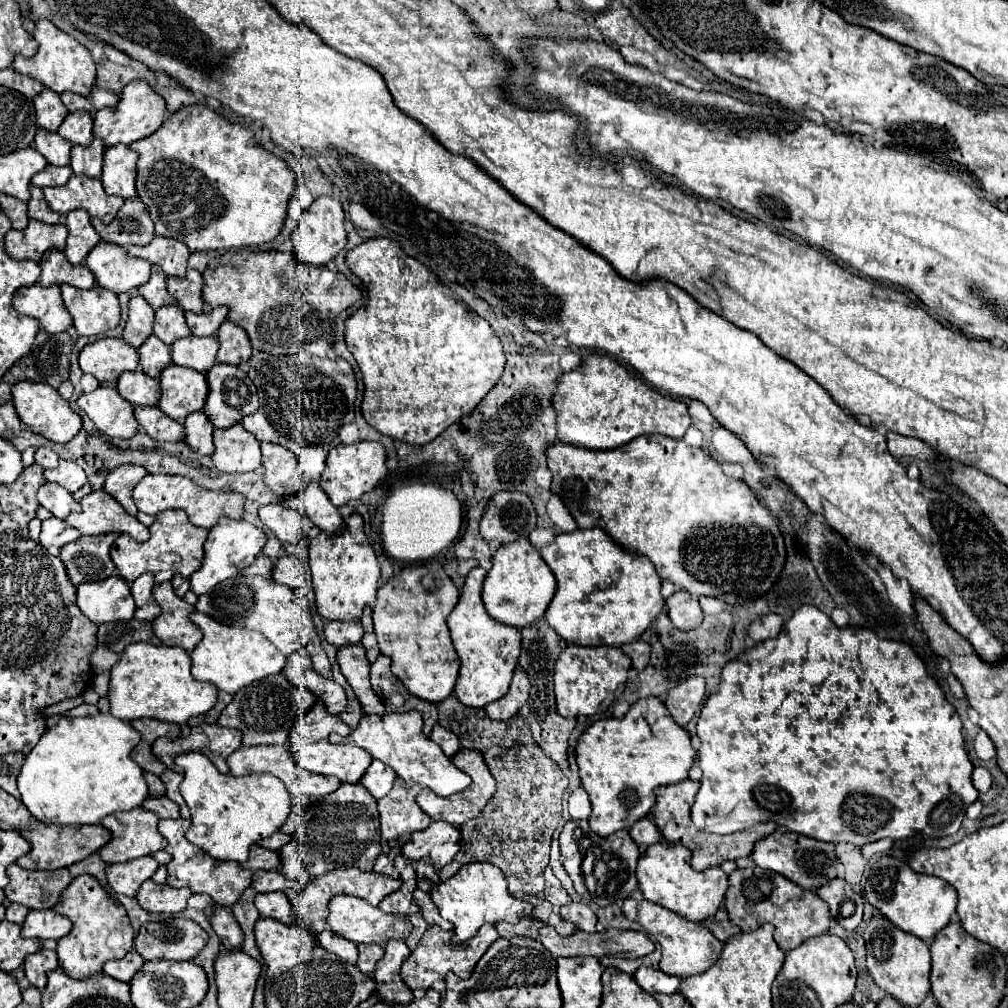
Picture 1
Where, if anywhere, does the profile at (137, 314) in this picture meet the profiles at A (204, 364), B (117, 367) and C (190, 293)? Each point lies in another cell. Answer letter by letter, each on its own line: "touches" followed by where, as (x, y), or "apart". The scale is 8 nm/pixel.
A: apart
B: touches (129, 344)
C: apart

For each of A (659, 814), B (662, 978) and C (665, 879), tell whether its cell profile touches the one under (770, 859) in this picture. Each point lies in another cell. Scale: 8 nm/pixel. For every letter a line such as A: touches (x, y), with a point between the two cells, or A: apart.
A: touches (761, 838)
B: apart
C: apart

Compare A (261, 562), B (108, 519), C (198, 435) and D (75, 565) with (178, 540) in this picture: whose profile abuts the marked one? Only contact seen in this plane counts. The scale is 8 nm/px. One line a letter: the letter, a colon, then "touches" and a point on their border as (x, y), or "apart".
A: apart
B: touches (134, 538)
C: apart
D: touches (110, 555)

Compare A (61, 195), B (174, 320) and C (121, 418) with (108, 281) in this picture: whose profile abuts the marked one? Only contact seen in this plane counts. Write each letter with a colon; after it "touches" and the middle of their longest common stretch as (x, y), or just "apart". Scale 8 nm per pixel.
A: apart
B: apart
C: apart

